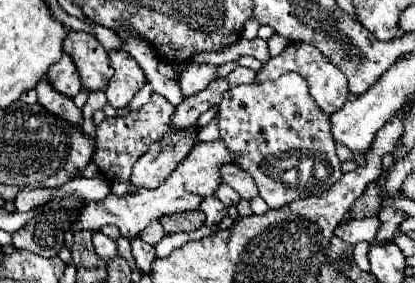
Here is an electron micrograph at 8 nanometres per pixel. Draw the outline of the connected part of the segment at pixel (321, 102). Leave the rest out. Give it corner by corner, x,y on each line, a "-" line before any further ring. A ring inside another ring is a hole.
290,43
278,57
272,57
264,65
264,69
256,75
256,81
278,79
282,73
288,73
288,71
296,71
296,73
300,73
306,79
306,83
310,87
310,95
314,97
314,101
318,103
318,107
324,109
328,115
332,115
334,111
338,111
346,103
346,95
348,95
346,77
316,47
302,45
302,43

